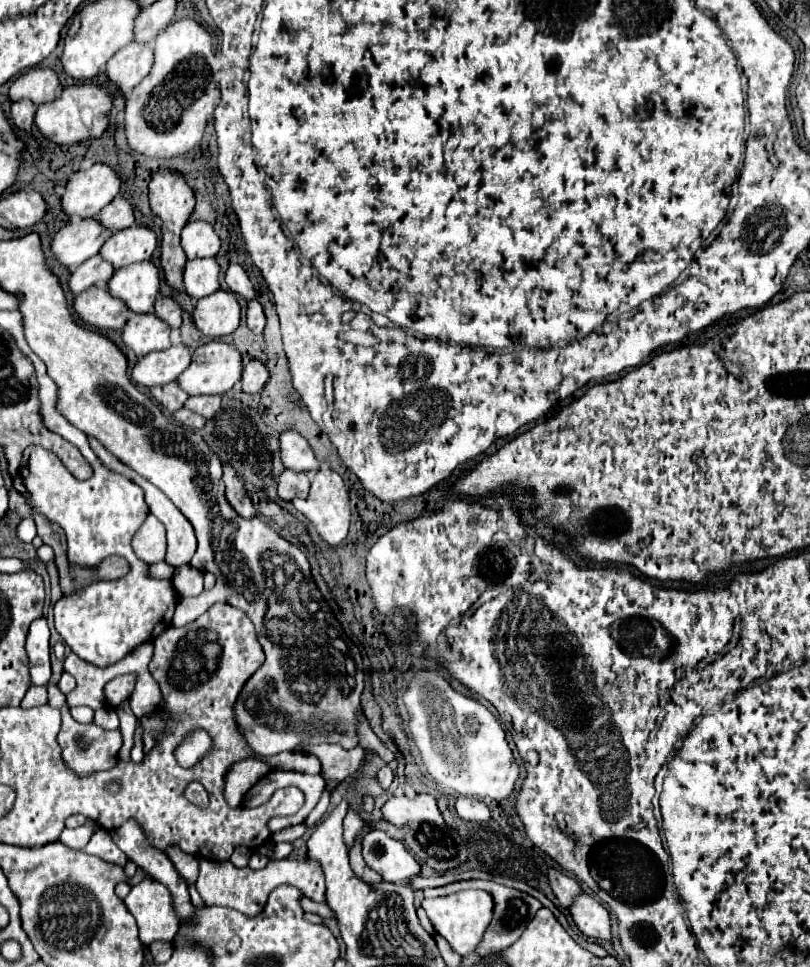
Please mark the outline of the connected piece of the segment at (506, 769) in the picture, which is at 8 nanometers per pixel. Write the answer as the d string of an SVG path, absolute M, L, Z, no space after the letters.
M418 671L404 693L410 713L410 735L422 761L438 783L468 797L490 797L504 801L512 795L520 767L496 717L478 701L454 691L438 671Z

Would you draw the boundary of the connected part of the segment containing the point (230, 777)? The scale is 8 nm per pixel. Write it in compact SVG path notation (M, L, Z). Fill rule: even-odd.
M246 759L246 761L240 761L236 767L232 767L226 775L226 789L224 789L228 803L232 807L240 805L244 793L266 773L268 773L268 767L258 759Z

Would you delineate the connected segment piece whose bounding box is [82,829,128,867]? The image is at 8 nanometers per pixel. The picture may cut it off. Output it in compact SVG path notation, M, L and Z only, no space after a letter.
M100 829L98 833L94 833L94 835L90 837L88 845L86 845L82 851L88 853L88 855L96 855L96 857L100 857L100 859L106 859L106 861L110 861L110 863L122 865L122 867L124 867L126 861L128 861L126 853L114 843L114 839L110 837L110 833L104 831L104 829Z

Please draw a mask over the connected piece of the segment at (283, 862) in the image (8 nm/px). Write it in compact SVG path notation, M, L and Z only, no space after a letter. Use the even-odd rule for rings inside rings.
M200 859L200 875L196 881L196 889L206 905L218 905L218 907L228 907L228 909L238 909L240 913L252 917L258 915L264 909L264 903L270 895L270 891L278 885L293 885L300 889L303 895L316 901L324 903L326 897L326 885L324 885L324 873L318 861L312 859L280 859L280 861L270 861L264 869L252 871L250 867L238 869L230 861L222 863L212 863L206 859Z

